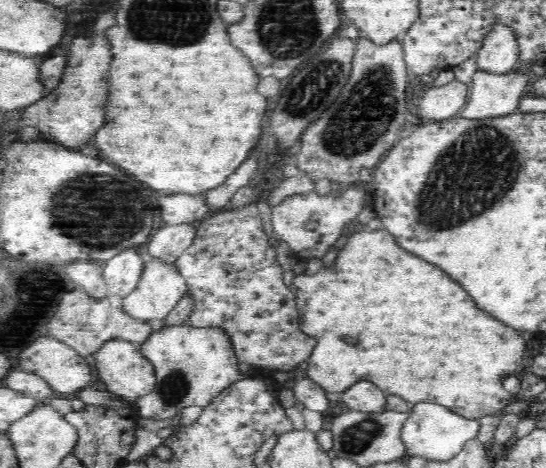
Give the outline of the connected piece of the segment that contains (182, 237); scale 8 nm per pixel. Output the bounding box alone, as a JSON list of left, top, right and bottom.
[147,223,196,264]

